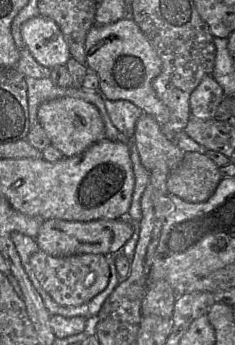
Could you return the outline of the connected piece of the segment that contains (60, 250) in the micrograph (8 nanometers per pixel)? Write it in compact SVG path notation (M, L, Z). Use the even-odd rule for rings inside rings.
M128 218L117 220L93 220L88 222L62 219L44 220L35 240L39 250L55 257L78 254L117 255L134 234L133 223Z

